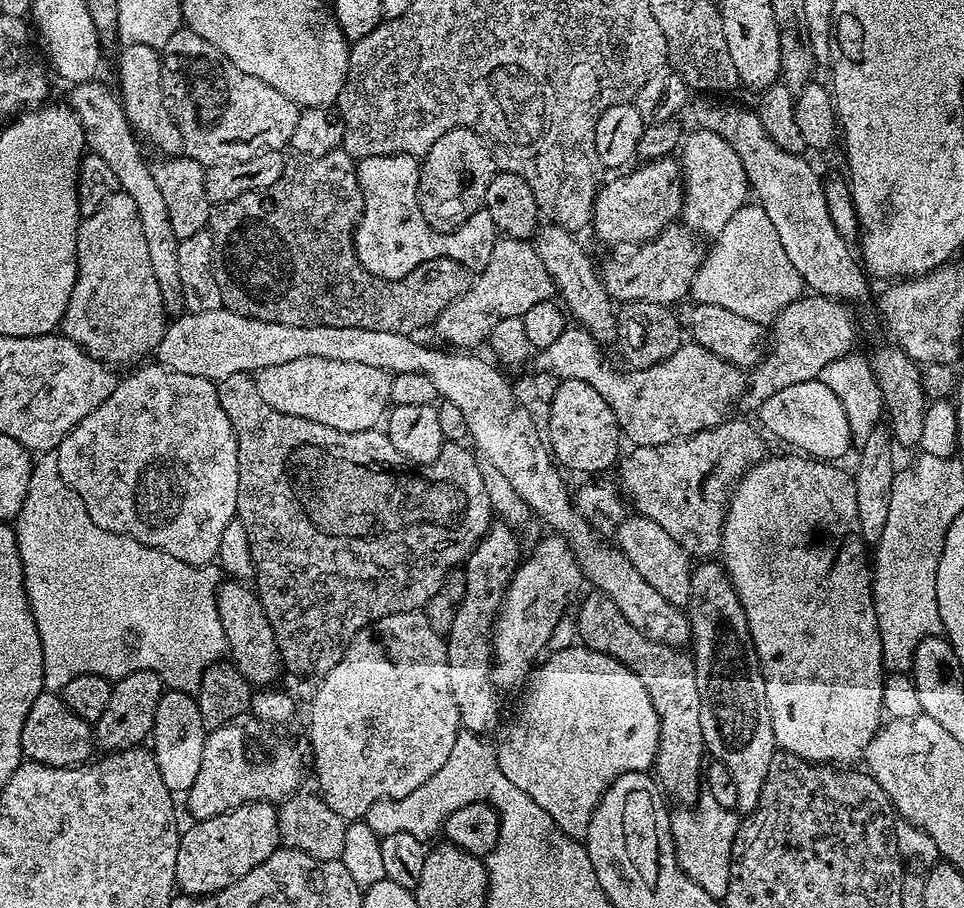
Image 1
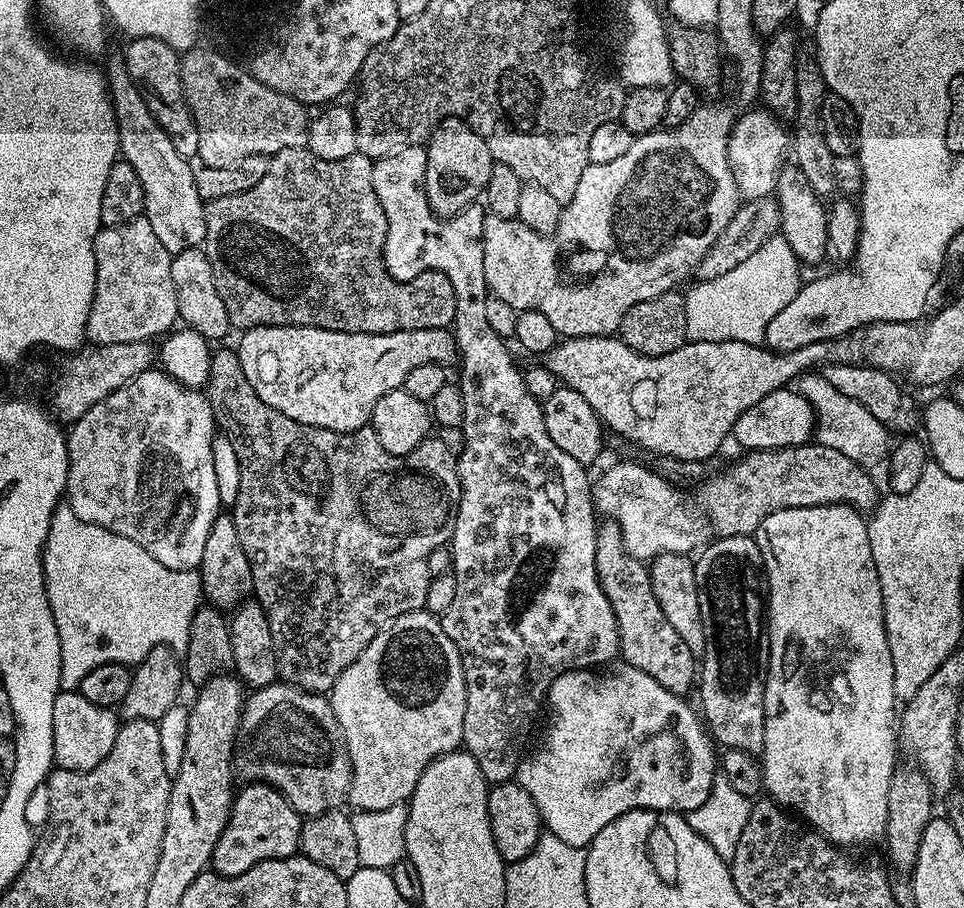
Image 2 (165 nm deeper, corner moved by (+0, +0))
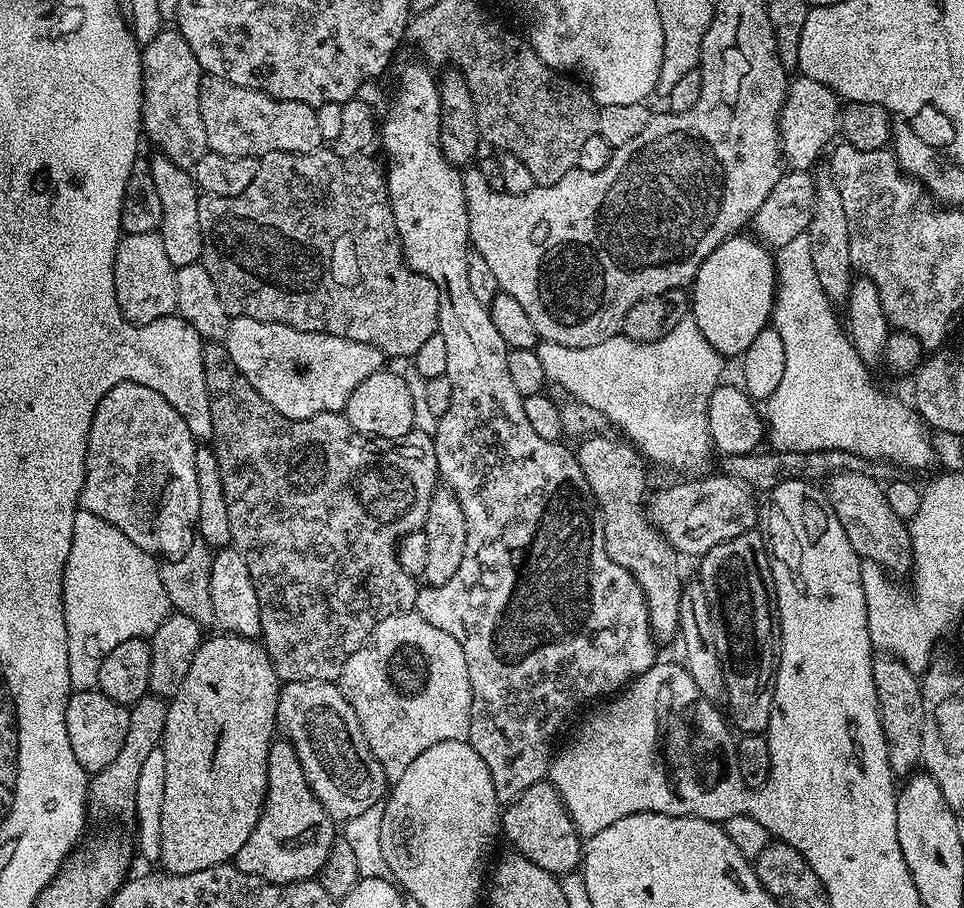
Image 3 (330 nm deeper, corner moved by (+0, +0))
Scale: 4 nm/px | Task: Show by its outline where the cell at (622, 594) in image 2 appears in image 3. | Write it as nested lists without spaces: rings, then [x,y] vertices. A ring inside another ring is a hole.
[[[597,434],[581,439],[580,448],[575,449],[576,461],[582,466],[582,474],[586,474],[586,482],[594,494],[597,506],[600,507],[606,554],[615,564],[627,568],[628,573],[638,582],[638,586],[642,586],[653,637],[660,642],[675,641],[680,631],[680,599],[686,583],[685,577],[680,577],[681,557],[660,530],[652,525],[652,519],[648,517],[646,497],[649,495],[650,487],[648,488],[648,472],[644,469],[645,457],[638,451],[637,446],[627,439],[619,435],[608,435]]]

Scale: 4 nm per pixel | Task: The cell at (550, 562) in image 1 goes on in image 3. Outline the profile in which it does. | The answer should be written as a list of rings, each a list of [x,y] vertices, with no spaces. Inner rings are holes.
[[[715,475],[693,484],[672,484],[661,492],[653,491],[647,501],[652,525],[660,530],[677,553],[685,557],[699,558],[723,540],[738,538],[738,534],[746,534],[757,527],[757,497],[753,489],[729,476]]]

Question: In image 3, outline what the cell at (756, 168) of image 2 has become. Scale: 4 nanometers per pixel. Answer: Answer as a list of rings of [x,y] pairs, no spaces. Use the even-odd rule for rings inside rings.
[[[797,75],[789,83],[788,98],[780,112],[782,156],[789,169],[807,172],[817,163],[815,160],[819,158],[820,151],[824,147],[827,149],[837,139],[841,107],[836,93],[822,86],[822,82],[814,82],[814,78]]]

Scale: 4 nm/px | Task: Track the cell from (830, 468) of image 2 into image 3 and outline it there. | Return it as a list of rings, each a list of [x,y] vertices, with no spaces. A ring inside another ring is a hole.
[[[839,472],[827,478],[826,486],[828,501],[838,514],[838,522],[842,522],[842,530],[846,530],[846,538],[850,538],[850,546],[854,546],[858,555],[882,565],[889,574],[907,577],[912,571],[912,536],[905,517],[894,514],[881,481],[868,472]]]

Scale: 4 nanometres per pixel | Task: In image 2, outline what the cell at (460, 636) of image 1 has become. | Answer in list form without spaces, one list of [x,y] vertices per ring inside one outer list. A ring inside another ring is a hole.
[[[413,146],[403,148],[401,152],[395,152],[393,156],[383,156],[381,160],[375,161],[372,166],[372,177],[374,178],[374,194],[378,194],[378,202],[384,211],[384,265],[393,278],[396,280],[413,280],[423,272],[441,272],[450,278],[450,286],[454,286],[454,298],[456,299],[456,318],[452,321],[450,328],[456,338],[456,351],[458,353],[458,365],[460,364],[460,377],[458,383],[462,390],[462,403],[466,406],[466,418],[462,435],[464,435],[464,449],[459,449],[456,457],[456,469],[460,479],[460,505],[456,515],[456,524],[452,527],[452,538],[450,547],[452,550],[451,571],[458,582],[458,591],[454,593],[454,603],[450,610],[442,613],[442,623],[450,642],[460,652],[460,661],[464,667],[466,678],[466,718],[462,726],[464,735],[463,747],[478,762],[485,780],[489,785],[507,784],[515,777],[516,768],[520,765],[522,751],[520,747],[528,736],[528,727],[536,716],[536,711],[542,708],[545,703],[550,686],[564,672],[575,672],[578,668],[595,669],[597,666],[608,666],[613,663],[612,659],[620,656],[620,631],[618,622],[614,618],[614,610],[606,598],[606,594],[600,585],[600,579],[596,577],[596,530],[598,527],[598,513],[595,504],[592,503],[593,481],[588,480],[589,469],[578,463],[570,454],[562,454],[550,434],[546,434],[546,422],[544,421],[544,409],[541,401],[526,390],[524,373],[521,365],[512,361],[508,353],[505,337],[494,334],[490,321],[486,319],[486,302],[490,295],[488,283],[486,282],[486,266],[482,262],[482,230],[484,229],[484,217],[486,208],[483,203],[469,204],[456,216],[441,218],[430,210],[428,199],[424,193],[424,175],[426,174],[426,151],[423,147]]]

